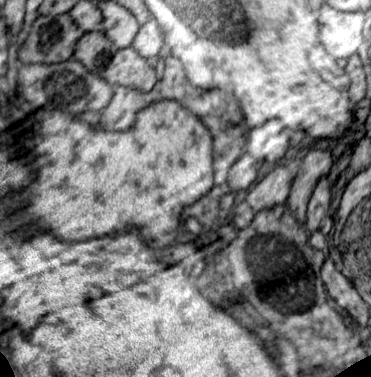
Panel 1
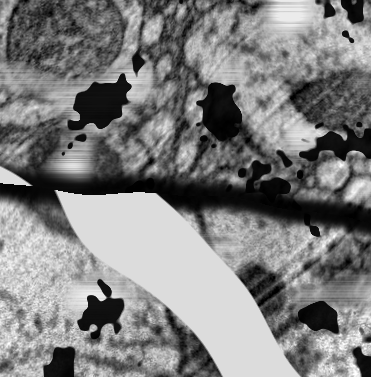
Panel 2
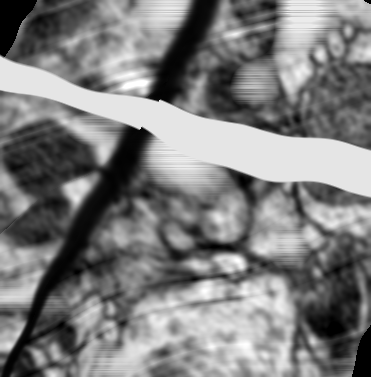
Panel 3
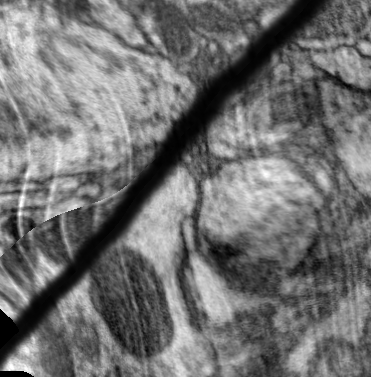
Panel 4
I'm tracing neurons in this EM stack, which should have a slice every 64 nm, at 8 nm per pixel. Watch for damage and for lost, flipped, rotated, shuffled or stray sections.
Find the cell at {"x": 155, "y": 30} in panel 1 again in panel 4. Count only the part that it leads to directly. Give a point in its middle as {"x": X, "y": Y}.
{"x": 59, "y": 184}

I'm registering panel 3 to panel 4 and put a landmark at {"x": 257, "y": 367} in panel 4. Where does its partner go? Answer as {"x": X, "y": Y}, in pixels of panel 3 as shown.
{"x": 78, "y": 17}

